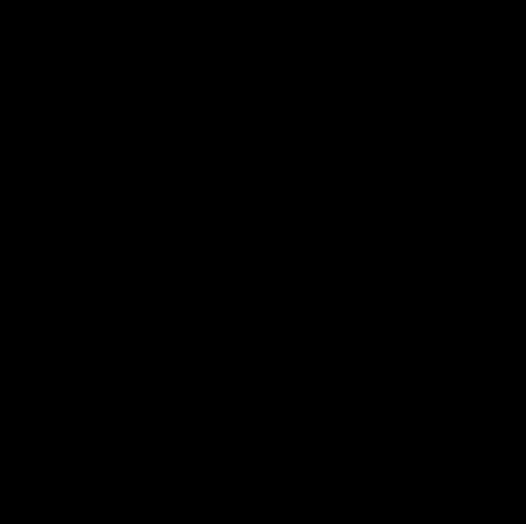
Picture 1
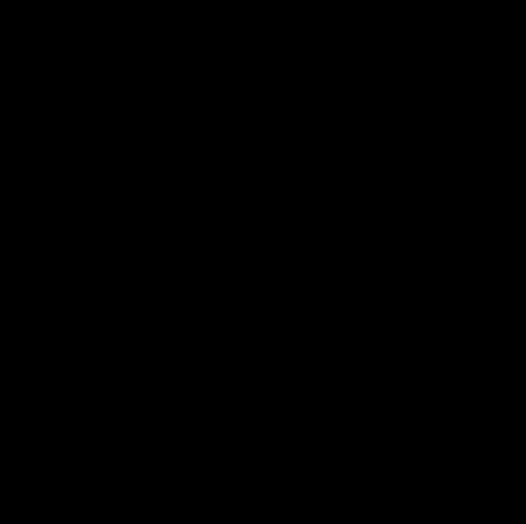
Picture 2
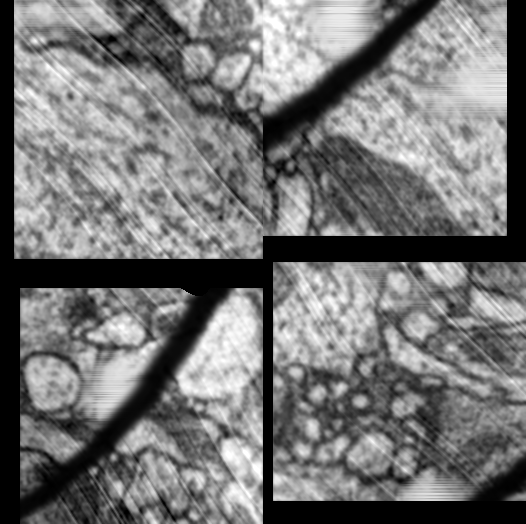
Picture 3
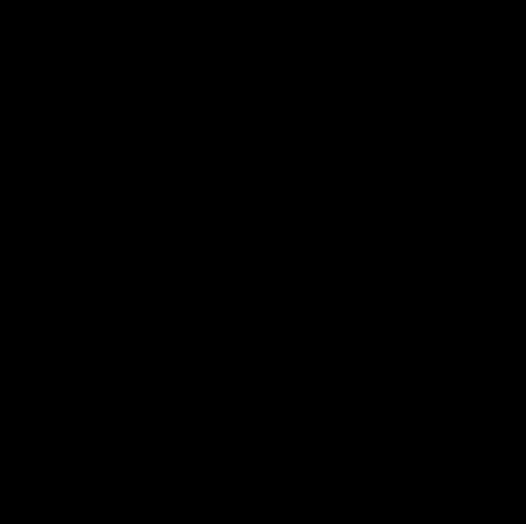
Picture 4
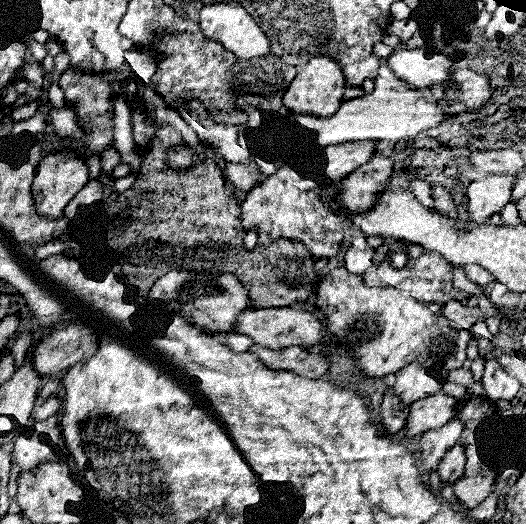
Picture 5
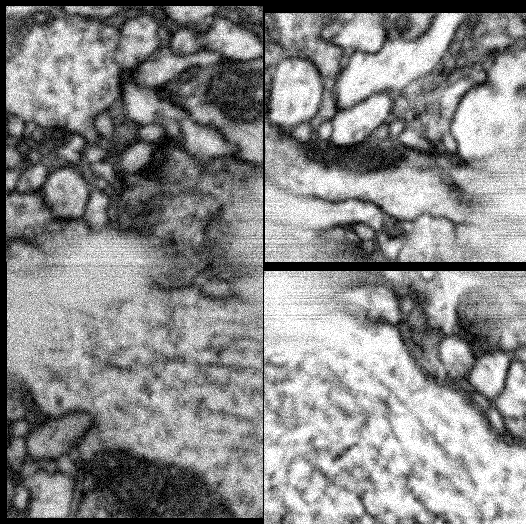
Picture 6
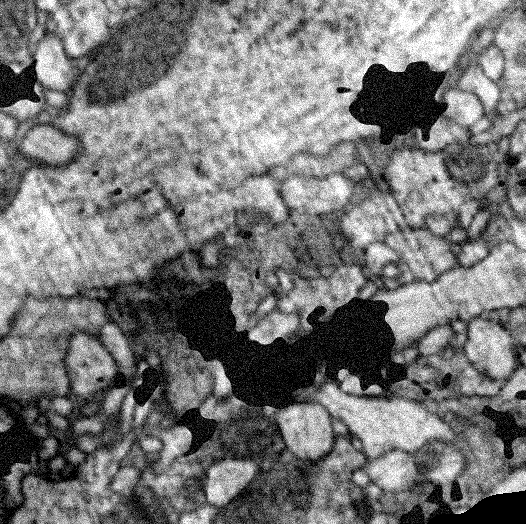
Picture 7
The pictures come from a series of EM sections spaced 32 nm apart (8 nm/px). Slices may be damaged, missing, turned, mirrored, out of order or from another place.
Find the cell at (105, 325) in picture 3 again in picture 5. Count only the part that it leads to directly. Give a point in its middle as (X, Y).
(421, 69)

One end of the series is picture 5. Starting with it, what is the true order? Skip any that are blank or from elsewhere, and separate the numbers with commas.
5, 7, 6, 3

